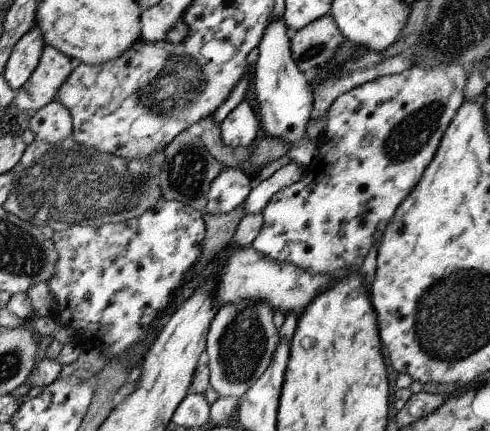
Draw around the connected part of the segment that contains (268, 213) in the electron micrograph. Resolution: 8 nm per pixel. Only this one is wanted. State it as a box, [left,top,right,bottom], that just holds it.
[251,64,467,274]

